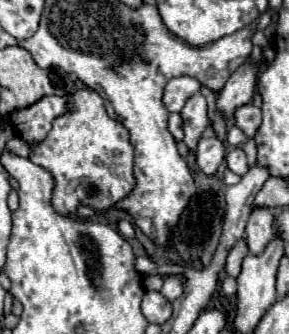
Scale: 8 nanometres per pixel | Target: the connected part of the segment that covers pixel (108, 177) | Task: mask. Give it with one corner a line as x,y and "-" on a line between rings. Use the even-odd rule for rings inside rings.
91,89
75,91
73,97
71,97
69,107
71,107
71,111
67,115
57,117
53,121
53,129
49,131
47,139
43,143
31,147
29,159
35,165
39,165
39,167
43,167
51,173
51,177
55,181
53,195
51,195
51,205
59,215
65,215
65,217
73,215
79,205
87,205
87,207
95,209
97,213
105,213
107,209
111,209
115,203
119,203
123,197
127,197
135,189
133,147
129,143
129,133
119,121
113,121
107,115
101,95
97,95

